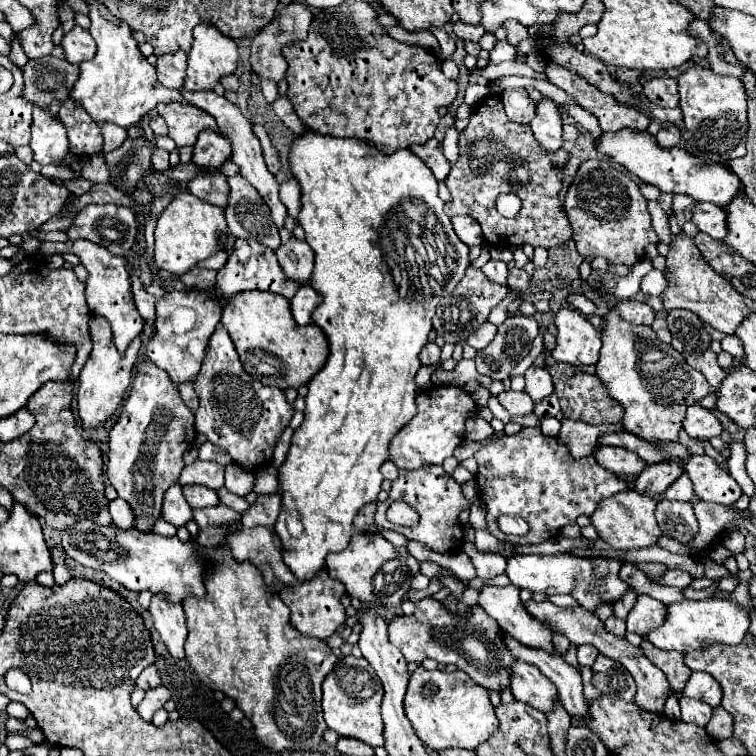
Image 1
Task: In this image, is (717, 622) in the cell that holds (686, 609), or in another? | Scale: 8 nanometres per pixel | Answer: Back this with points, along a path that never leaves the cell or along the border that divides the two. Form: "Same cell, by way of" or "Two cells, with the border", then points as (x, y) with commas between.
Same cell, by way of (701, 618)

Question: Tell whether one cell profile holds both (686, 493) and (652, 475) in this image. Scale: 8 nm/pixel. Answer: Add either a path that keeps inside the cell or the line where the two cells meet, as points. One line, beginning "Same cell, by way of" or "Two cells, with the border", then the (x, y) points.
Two cells, with the border (663, 495), (663, 492), (675, 480), (678, 480), (679, 476), (685, 473)

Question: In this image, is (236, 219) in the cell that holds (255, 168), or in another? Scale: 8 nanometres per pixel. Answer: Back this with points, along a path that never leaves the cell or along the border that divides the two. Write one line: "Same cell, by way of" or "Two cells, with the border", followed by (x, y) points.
Two cells, with the border (239, 174), (257, 189), (257, 192), (259, 192), (267, 206), (269, 206), (272, 218)

